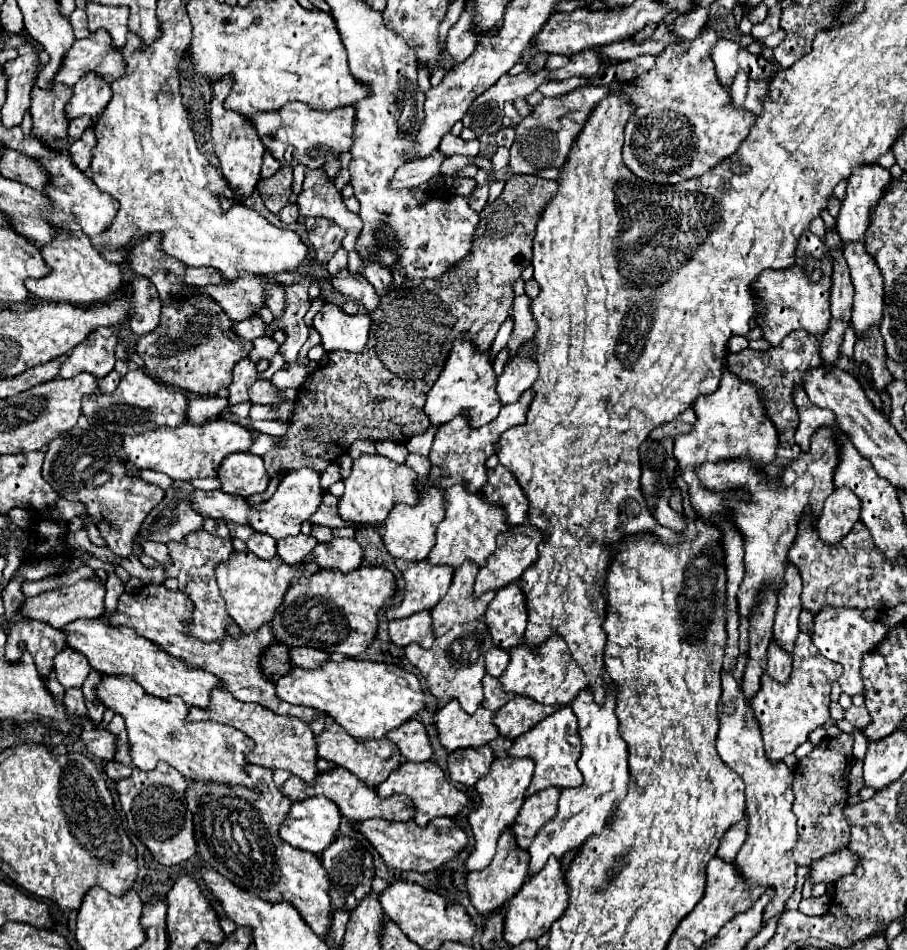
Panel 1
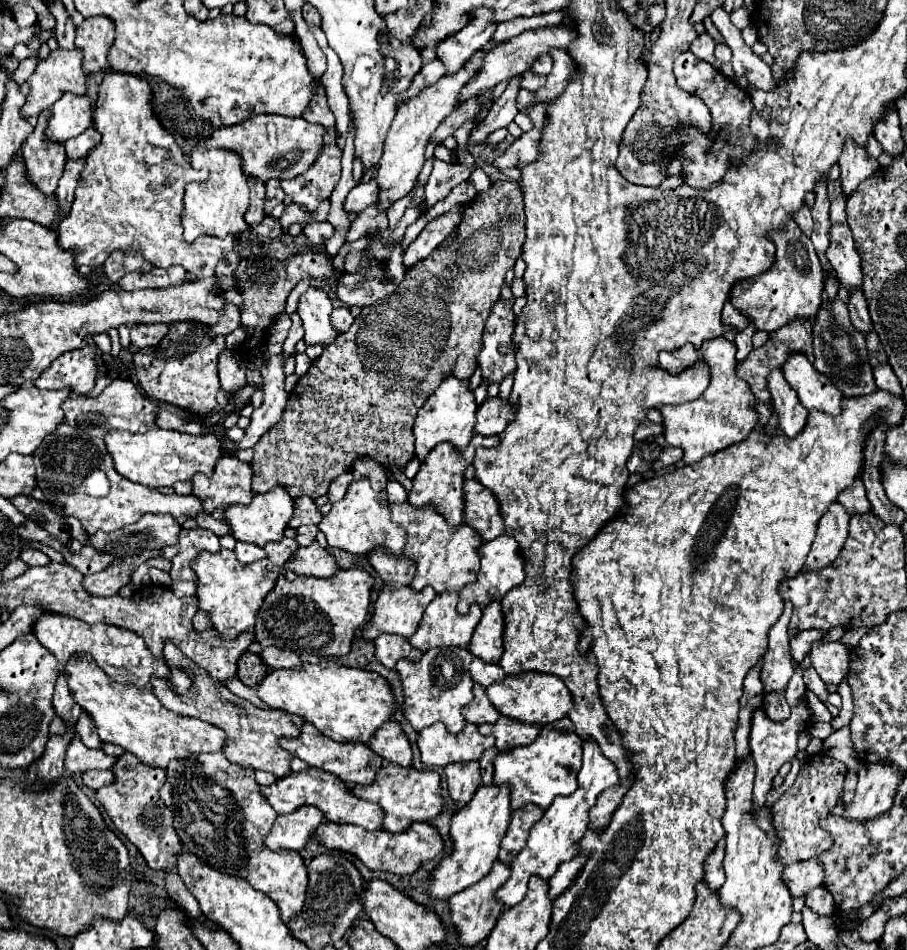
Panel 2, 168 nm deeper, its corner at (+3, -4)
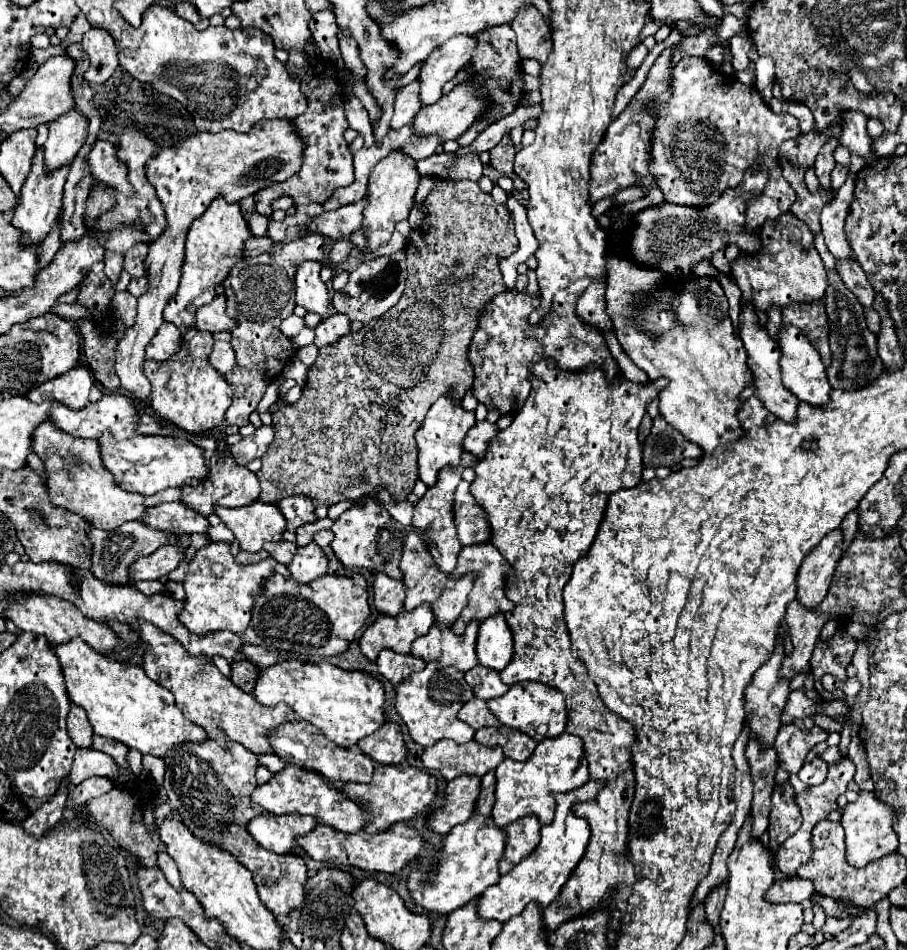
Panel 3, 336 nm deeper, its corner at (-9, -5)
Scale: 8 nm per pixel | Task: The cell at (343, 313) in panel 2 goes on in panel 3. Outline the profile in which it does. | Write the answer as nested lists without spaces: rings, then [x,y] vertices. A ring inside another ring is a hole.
[[[334,313],[334,315],[326,317],[324,321],[320,321],[320,325],[316,327],[314,345],[316,347],[332,345],[340,337],[344,337],[346,333],[350,333],[350,321],[348,321],[348,317],[342,317],[340,313]]]

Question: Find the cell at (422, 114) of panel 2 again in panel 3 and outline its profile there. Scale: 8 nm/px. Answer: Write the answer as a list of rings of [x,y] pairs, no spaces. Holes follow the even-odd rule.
[[[394,151],[372,169],[372,173],[368,177],[368,193],[366,193],[368,205],[362,211],[362,217],[364,217],[362,229],[366,231],[366,247],[360,249],[362,255],[370,255],[378,247],[384,247],[394,233],[394,225],[402,219],[408,219],[412,201],[414,201],[414,193],[420,183],[420,175],[416,173],[414,165],[416,165],[414,159],[404,157],[402,153]]]

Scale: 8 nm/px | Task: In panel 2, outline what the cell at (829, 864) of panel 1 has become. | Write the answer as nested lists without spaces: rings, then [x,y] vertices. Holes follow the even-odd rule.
[[[816,858],[796,862],[784,868],[784,880],[794,898],[806,896],[810,890],[824,884],[824,868]]]

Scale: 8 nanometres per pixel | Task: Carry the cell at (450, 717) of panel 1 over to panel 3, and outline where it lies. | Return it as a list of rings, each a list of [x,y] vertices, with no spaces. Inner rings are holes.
[[[438,741],[430,749],[424,749],[420,761],[424,767],[438,769],[446,781],[452,781],[460,775],[482,777],[488,771],[494,771],[504,759],[502,749],[482,749],[476,741],[466,745],[456,745],[454,741]]]

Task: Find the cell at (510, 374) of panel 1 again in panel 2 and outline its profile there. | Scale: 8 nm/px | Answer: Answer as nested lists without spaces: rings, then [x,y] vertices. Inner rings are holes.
[[[500,396],[486,398],[478,408],[478,434],[502,434],[510,420],[514,420],[516,408]]]

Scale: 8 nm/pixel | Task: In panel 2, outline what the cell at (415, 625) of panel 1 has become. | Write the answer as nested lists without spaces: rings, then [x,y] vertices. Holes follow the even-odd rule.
[[[382,634],[374,640],[374,644],[376,644],[376,658],[386,668],[394,668],[400,658],[408,658],[408,660],[414,660],[414,662],[422,658],[422,650],[412,648],[410,640],[406,636]]]

